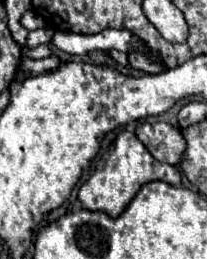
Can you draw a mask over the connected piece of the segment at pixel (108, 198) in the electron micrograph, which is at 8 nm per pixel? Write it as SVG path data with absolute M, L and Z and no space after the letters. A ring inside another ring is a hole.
M119 133L115 143L111 145L111 149L107 153L103 153L103 157L101 157L97 169L93 171L93 175L81 185L81 189L77 193L77 199L81 201L83 209L103 211L109 217L119 217L145 183L165 181L169 185L179 187L181 185L179 169L175 165L161 163L155 157L151 161L151 157L153 155L145 149L145 145L133 133Z

